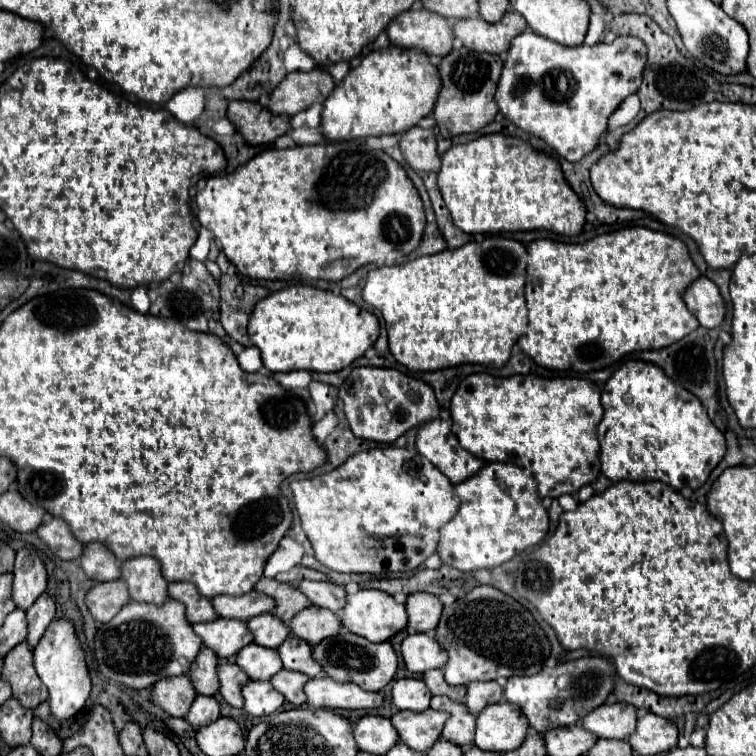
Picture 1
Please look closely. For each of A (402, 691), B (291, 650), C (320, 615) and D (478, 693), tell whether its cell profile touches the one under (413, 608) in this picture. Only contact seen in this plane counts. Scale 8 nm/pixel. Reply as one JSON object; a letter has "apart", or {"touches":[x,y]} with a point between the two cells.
{"A":"apart","B":"apart","C":"apart","D":"apart"}

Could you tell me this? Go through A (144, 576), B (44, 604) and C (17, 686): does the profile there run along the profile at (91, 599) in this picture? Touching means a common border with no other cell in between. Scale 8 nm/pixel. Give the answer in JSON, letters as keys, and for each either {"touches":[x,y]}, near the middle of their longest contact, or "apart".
{"A":{"touches":[126,588]},"B":"apart","C":"apart"}

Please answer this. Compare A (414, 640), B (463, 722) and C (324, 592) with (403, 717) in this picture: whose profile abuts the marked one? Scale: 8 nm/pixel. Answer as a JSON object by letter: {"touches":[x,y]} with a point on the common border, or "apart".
{"A":"apart","B":{"touches":[444,722]},"C":"apart"}

